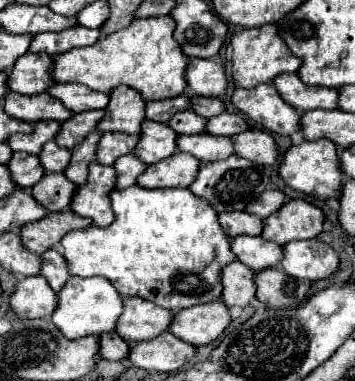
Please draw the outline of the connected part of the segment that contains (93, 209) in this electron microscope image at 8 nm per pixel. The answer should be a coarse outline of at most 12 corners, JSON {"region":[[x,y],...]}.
{"region":[[92,162],[70,210],[96,226],[114,222],[114,166]]}

